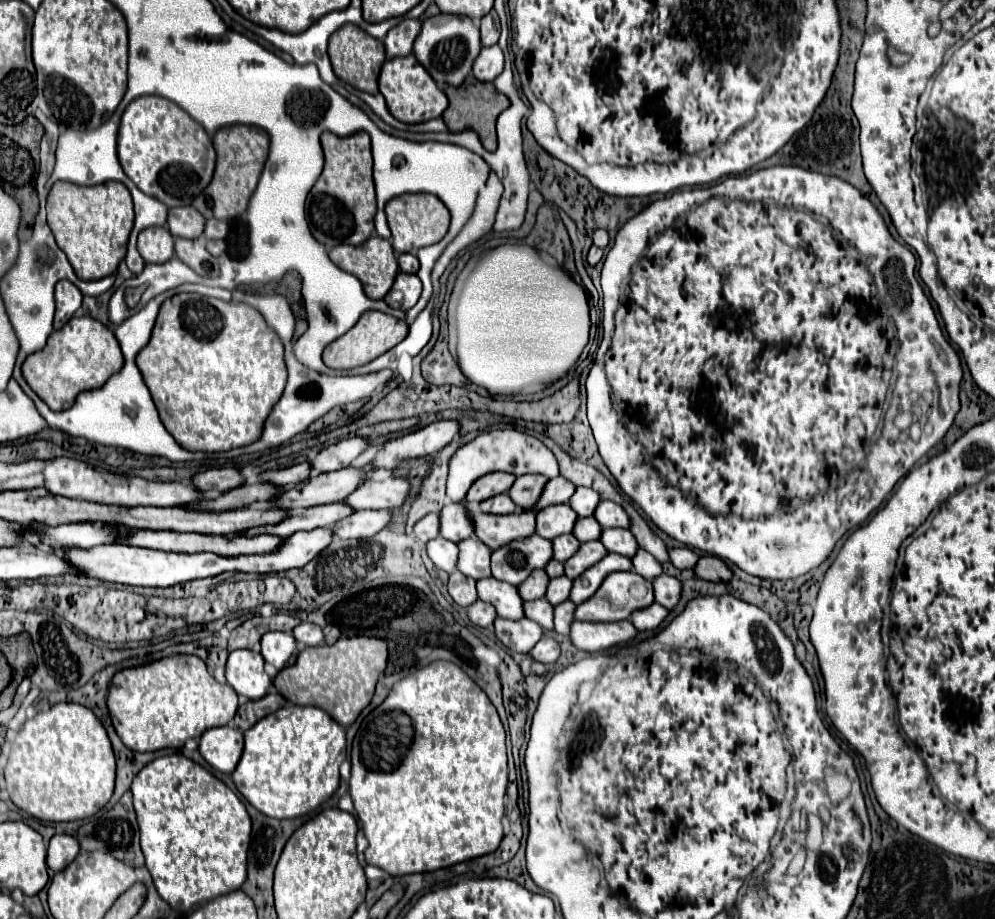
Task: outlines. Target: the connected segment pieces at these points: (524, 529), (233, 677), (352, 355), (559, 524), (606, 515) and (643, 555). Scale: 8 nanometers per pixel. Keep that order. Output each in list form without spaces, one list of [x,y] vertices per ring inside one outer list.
[[[468,509],[468,517],[474,525],[474,535],[488,545],[490,549],[498,549],[510,541],[524,539],[534,533],[534,513],[510,513],[510,515],[488,515],[482,511]]]
[[[238,649],[228,655],[226,663],[228,685],[246,699],[260,699],[266,695],[270,677],[264,671],[264,659],[250,649]]]
[[[366,311],[360,321],[346,331],[342,337],[334,339],[326,349],[324,349],[324,363],[330,369],[354,369],[360,365],[366,365],[386,353],[388,349],[396,347],[408,333],[408,325],[400,319],[394,319],[392,315],[386,315],[382,311]]]
[[[564,503],[552,505],[536,513],[536,533],[544,539],[554,539],[558,535],[570,533],[578,515]]]
[[[604,499],[598,503],[594,517],[604,529],[606,527],[628,527],[628,523],[630,523],[626,511],[620,505],[616,505],[612,501],[604,501]]]
[[[638,549],[636,555],[632,557],[632,569],[646,579],[654,579],[662,573],[662,565],[652,555],[648,555],[648,551],[644,549]]]

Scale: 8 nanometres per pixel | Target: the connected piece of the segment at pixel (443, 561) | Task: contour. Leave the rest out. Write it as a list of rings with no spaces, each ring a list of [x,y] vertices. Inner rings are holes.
[[[436,537],[426,543],[426,553],[438,569],[442,569],[446,573],[452,573],[456,569],[456,557],[458,557],[456,543],[452,543],[444,537]]]

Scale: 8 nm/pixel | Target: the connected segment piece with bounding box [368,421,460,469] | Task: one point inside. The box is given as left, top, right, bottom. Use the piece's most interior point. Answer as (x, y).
(430, 439)

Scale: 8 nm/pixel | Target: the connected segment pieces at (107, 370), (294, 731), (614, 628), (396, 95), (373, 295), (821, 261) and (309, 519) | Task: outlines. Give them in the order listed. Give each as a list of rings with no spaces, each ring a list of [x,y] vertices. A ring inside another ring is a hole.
[[[72,317],[60,331],[48,337],[42,351],[26,357],[22,363],[22,375],[30,389],[52,409],[64,411],[74,405],[78,393],[102,387],[110,375],[120,371],[124,359],[114,333],[92,317]]]
[[[286,703],[282,709],[260,719],[244,733],[244,751],[232,773],[236,789],[260,813],[274,819],[294,819],[320,807],[338,787],[338,767],[346,759],[346,731],[318,707],[300,707]]]
[[[626,619],[620,623],[584,623],[574,621],[570,627],[570,641],[574,647],[596,653],[604,651],[612,645],[626,643],[636,635],[636,627]]]
[[[414,55],[396,57],[396,59],[386,61],[382,65],[378,85],[380,85],[380,93],[386,99],[390,113],[402,123],[422,123],[422,121],[436,119],[448,107],[446,95],[436,87],[434,79],[426,73],[426,69],[416,61]]]
[[[370,237],[362,245],[338,245],[328,251],[328,257],[340,269],[356,275],[362,281],[364,293],[370,299],[382,299],[398,273],[398,261],[390,241]]]
[[[780,165],[780,167],[768,167],[768,169],[760,169],[760,171],[754,171],[754,173],[748,173],[748,175],[736,175],[736,177],[728,177],[728,179],[726,179],[726,181],[722,181],[722,183],[718,183],[718,185],[714,185],[714,187],[706,187],[706,189],[704,189],[704,187],[702,187],[702,189],[684,189],[684,191],[676,191],[676,193],[674,193],[674,195],[670,195],[670,197],[664,197],[664,199],[658,199],[658,201],[654,201],[654,203],[652,203],[652,205],[648,205],[648,207],[646,207],[646,209],[642,209],[642,211],[640,211],[640,213],[638,213],[638,215],[636,215],[636,217],[632,217],[632,219],[630,219],[630,221],[628,221],[628,223],[626,223],[626,225],[624,225],[624,227],[622,227],[622,229],[620,229],[620,231],[618,231],[618,233],[616,233],[616,239],[614,239],[614,245],[612,245],[612,249],[610,249],[610,251],[608,251],[608,255],[606,255],[606,259],[604,259],[604,267],[602,267],[602,291],[604,291],[604,299],[602,299],[602,307],[604,307],[604,305],[614,305],[614,307],[610,307],[610,309],[616,309],[616,305],[618,305],[618,299],[620,299],[620,307],[618,307],[618,309],[616,309],[616,315],[614,315],[614,335],[612,335],[612,343],[610,343],[610,347],[608,347],[608,359],[604,359],[604,363],[600,363],[600,361],[596,361],[596,363],[594,363],[594,365],[596,365],[596,367],[598,367],[598,369],[600,369],[600,371],[602,371],[602,369],[604,369],[604,376],[592,376],[592,375],[591,375],[591,374],[588,374],[588,378],[587,378],[587,380],[586,380],[586,392],[587,392],[587,418],[588,418],[588,421],[589,421],[589,423],[590,423],[590,426],[591,426],[591,429],[592,429],[592,431],[593,431],[593,435],[594,435],[594,438],[595,438],[595,441],[596,441],[596,443],[598,443],[598,449],[600,449],[600,455],[602,455],[602,459],[604,459],[604,463],[606,463],[606,467],[608,467],[608,469],[610,469],[610,473],[612,473],[612,475],[614,475],[614,477],[616,477],[616,481],[618,481],[618,487],[620,487],[620,489],[622,489],[622,491],[624,491],[624,493],[626,493],[626,495],[628,495],[628,497],[630,497],[630,499],[632,499],[632,501],[634,501],[634,503],[636,503],[636,505],[640,505],[640,509],[642,509],[642,511],[644,511],[644,513],[646,513],[646,515],[648,515],[648,517],[650,517],[650,519],[652,519],[652,523],[654,523],[654,525],[658,525],[658,527],[660,527],[660,529],[662,529],[662,531],[664,531],[664,533],[668,533],[668,535],[670,535],[670,537],[672,537],[672,539],[676,539],[676,541],[680,541],[680,543],[684,543],[684,545],[686,545],[686,547],[694,547],[694,549],[700,549],[700,551],[706,551],[706,553],[708,553],[708,555],[716,555],[716,557],[720,557],[720,559],[722,559],[722,561],[730,561],[730,563],[732,563],[732,565],[736,565],[736,567],[740,567],[740,569],[742,569],[742,571],[746,571],[746,573],[750,573],[750,575],[754,575],[754,577],[762,577],[762,579],[796,579],[796,577],[800,577],[800,575],[806,575],[806,573],[808,573],[808,571],[810,571],[810,569],[814,569],[814,567],[818,567],[818,565],[820,565],[820,563],[822,563],[822,561],[824,561],[824,559],[826,559],[826,557],[828,557],[828,555],[830,555],[830,553],[832,553],[832,549],[834,549],[834,545],[836,545],[836,541],[838,541],[838,539],[840,539],[840,537],[842,537],[842,535],[844,535],[844,533],[846,533],[846,531],[848,531],[848,529],[852,529],[852,527],[854,527],[854,525],[860,525],[860,523],[862,523],[862,521],[866,521],[866,519],[868,519],[868,515],[870,515],[870,513],[872,513],[872,511],[876,511],[876,509],[878,509],[878,507],[880,507],[880,503],[882,503],[882,501],[884,501],[884,499],[886,499],[886,497],[888,497],[888,493],[890,493],[890,491],[892,491],[892,489],[894,489],[894,485],[896,485],[896,483],[898,483],[898,481],[900,481],[900,479],[902,479],[902,477],[904,477],[904,475],[906,475],[906,473],[908,473],[908,469],[910,469],[910,465],[914,465],[914,463],[916,463],[916,461],[918,461],[918,459],[920,459],[920,457],[922,457],[922,455],[924,455],[924,453],[928,453],[928,451],[930,451],[930,447],[934,447],[934,445],[936,445],[936,443],[938,443],[938,441],[942,441],[942,437],[944,437],[944,435],[946,435],[946,431],[948,431],[948,429],[950,429],[950,425],[952,425],[952,421],[954,421],[954,417],[956,417],[956,413],[958,413],[958,411],[960,411],[960,381],[962,381],[962,367],[960,367],[960,357],[958,357],[958,353],[956,353],[956,351],[954,351],[954,347],[952,347],[952,345],[950,345],[950,343],[948,343],[948,345],[946,345],[946,347],[944,347],[944,342],[949,342],[949,341],[948,341],[948,339],[947,339],[947,338],[946,338],[946,337],[945,337],[945,336],[944,336],[944,334],[943,334],[943,332],[942,332],[942,330],[941,330],[941,328],[940,328],[940,326],[939,326],[939,325],[940,325],[940,323],[938,323],[938,320],[937,320],[937,318],[936,318],[936,313],[934,313],[934,309],[932,309],[932,305],[930,305],[930,301],[928,301],[928,297],[926,297],[926,295],[924,295],[924,291],[922,291],[922,287],[920,287],[920,283],[918,283],[918,281],[916,281],[916,277],[914,277],[914,269],[916,269],[916,257],[914,257],[914,253],[912,253],[912,251],[910,251],[910,249],[908,249],[908,247],[906,247],[906,245],[902,245],[902,243],[898,243],[898,241],[896,241],[896,239],[894,239],[894,237],[892,237],[892,235],[890,235],[890,231],[888,231],[888,225],[886,225],[886,223],[884,223],[884,219],[882,219],[882,215],[880,215],[880,211],[878,211],[878,209],[876,209],[876,207],[874,207],[874,205],[872,205],[872,201],[870,201],[870,199],[868,199],[868,197],[866,197],[866,195],[862,195],[862,193],[860,193],[860,191],[858,191],[858,189],[856,189],[856,187],[854,187],[854,185],[850,185],[850,183],[848,183],[848,181],[844,181],[844,179],[840,179],[840,177],[834,177],[834,175],[822,175],[822,173],[814,173],[814,171],[806,171],[806,169],[802,169],[802,167],[794,167],[794,165],[790,165],[790,167],[788,167],[788,165]],[[874,293],[876,293],[876,295],[880,295],[880,301],[882,301],[882,303],[884,303],[884,305],[886,305],[886,309],[888,309],[888,313],[890,313],[890,317],[892,317],[892,319],[894,319],[894,325],[896,325],[896,337],[897,337],[897,339],[898,339],[898,341],[899,341],[899,343],[900,343],[900,347],[899,347],[899,351],[898,351],[898,353],[897,353],[897,355],[896,355],[896,357],[895,357],[895,365],[894,365],[894,351],[892,351],[892,349],[890,349],[890,347],[888,347],[888,343],[890,343],[890,339],[888,339],[888,335],[886,335],[886,327],[884,327],[884,321],[882,321],[882,317],[880,317],[880,313],[878,313],[878,311],[876,311],[876,307],[874,307]],[[932,345],[934,345],[934,347],[936,347],[936,359],[940,359],[940,369],[938,369],[938,377],[936,377],[936,379],[934,379],[934,373],[932,373],[932,369],[930,369],[930,351],[928,351],[928,347],[932,347]],[[892,365],[894,365],[894,367],[893,367],[893,370],[894,370],[894,371],[895,371],[895,372],[896,372],[896,373],[898,373],[898,377],[897,377],[897,381],[896,381],[896,384],[895,384],[895,388],[894,388],[894,390],[893,390],[893,393],[892,393],[892,398],[893,398],[893,399],[892,399],[892,400],[891,400],[891,404],[890,404],[890,406],[889,406],[889,409],[888,409],[888,411],[887,411],[887,415],[885,415],[885,418],[884,418],[884,414],[885,414],[885,413],[882,413],[882,412],[883,412],[883,411],[884,411],[884,410],[885,410],[885,407],[884,407],[884,400],[885,400],[885,399],[886,399],[886,396],[887,396],[887,394],[888,394],[888,390],[889,390],[889,389],[890,389],[890,388],[891,388],[891,387],[892,387],[892,384],[891,384],[891,382],[892,382],[892,380],[890,380],[890,379],[891,379],[891,377],[892,377]],[[605,377],[606,377],[606,384],[601,384],[601,383],[597,383],[597,382],[601,382],[601,380],[602,380],[602,379],[604,379],[604,378],[605,378]],[[912,409],[922,409],[922,416],[921,416],[921,417],[920,417],[920,420],[919,420],[919,422],[920,422],[920,423],[911,423],[911,415],[907,415],[907,414],[911,414],[911,413],[912,413]]]
[[[328,503],[328,505],[316,505],[300,511],[290,511],[280,523],[272,527],[252,527],[248,531],[236,533],[236,535],[278,535],[288,537],[296,531],[312,531],[316,527],[332,527],[336,521],[348,517],[352,513],[352,507],[344,503]]]

